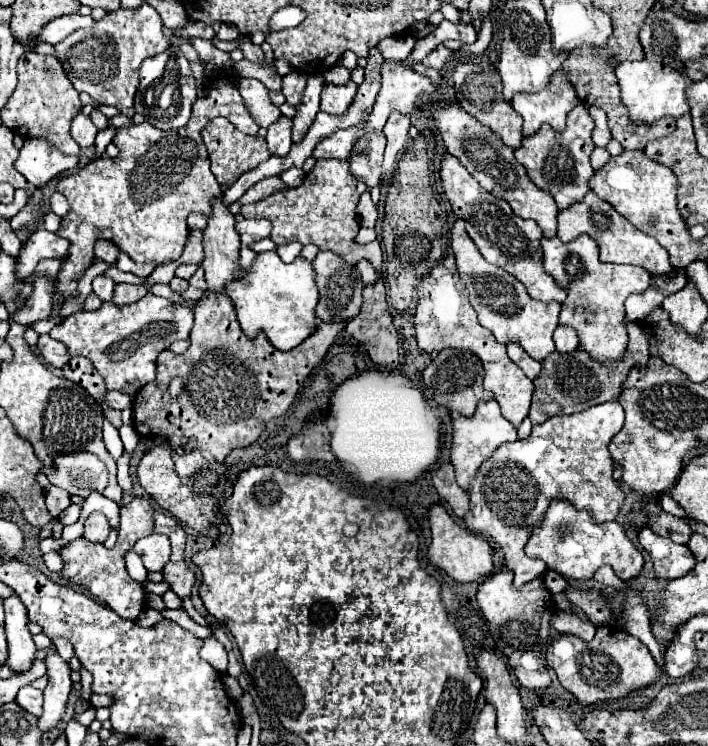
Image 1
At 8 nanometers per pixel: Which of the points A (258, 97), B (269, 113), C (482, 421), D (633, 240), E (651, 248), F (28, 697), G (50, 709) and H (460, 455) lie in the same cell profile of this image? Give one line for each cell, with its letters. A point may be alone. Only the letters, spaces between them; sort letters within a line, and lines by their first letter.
A B
C H
D E
F
G

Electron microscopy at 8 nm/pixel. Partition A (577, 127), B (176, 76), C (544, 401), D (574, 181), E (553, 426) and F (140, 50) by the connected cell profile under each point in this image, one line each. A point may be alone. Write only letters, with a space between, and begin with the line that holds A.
A D
B
C
E
F

